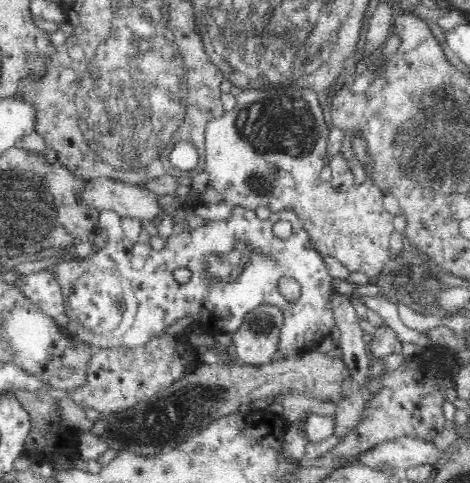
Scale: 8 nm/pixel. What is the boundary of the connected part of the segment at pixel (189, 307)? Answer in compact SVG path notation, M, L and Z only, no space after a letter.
M258 206L254 211L236 207L226 220L208 221L189 232L172 232L159 251L149 243L128 241L120 227L120 219L118 214L116 224L103 226L107 232L107 245L103 249L86 259L55 264L57 282L65 294L70 327L78 332L83 343L93 348L140 347L185 317L191 318L203 333L224 330L233 334L241 326L242 318L262 304L277 307L284 316L279 348L281 357L299 356L315 350L333 330L335 321L328 300L328 292L334 289L332 277L323 255L311 247L309 234L294 211L285 209L272 213L264 206Z

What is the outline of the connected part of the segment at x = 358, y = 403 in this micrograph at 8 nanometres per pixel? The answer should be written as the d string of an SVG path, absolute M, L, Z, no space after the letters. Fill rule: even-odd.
M350 378L342 382L342 400L335 406L335 434L341 438L358 424L362 418L365 398L360 383Z

